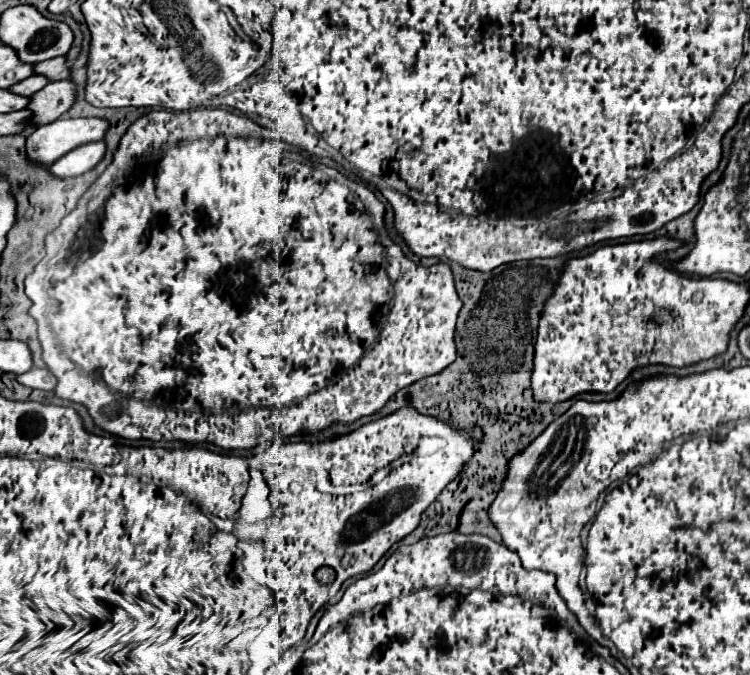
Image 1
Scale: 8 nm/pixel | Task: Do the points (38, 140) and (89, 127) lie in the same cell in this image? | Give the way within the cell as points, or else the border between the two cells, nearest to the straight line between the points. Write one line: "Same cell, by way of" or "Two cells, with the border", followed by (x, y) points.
Same cell, by way of (63, 135)

